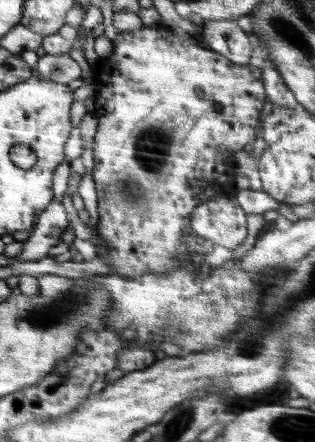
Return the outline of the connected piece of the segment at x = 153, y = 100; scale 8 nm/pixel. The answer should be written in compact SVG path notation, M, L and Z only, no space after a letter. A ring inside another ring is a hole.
M156 24L151 26L143 26L141 29L133 29L131 31L121 31L113 43L113 54L107 58L99 58L97 61L98 66L94 70L96 80L96 92L93 97L95 101L94 114L97 117L98 125L96 134L93 140L93 179L98 198L99 220L95 226L98 240L91 238L91 242L97 248L96 256L105 260L112 266L110 273L121 275L122 277L140 277L145 273L165 273L165 271L175 271L181 266L173 264L173 255L183 255L182 267L188 266L191 262L196 262L205 267L203 262L199 261L197 255L193 255L187 249L182 237L192 233L191 228L191 212L201 203L215 197L233 196L237 190L233 186L235 172L231 170L229 162L231 156L237 150L243 149L245 144L252 144L257 138L257 129L260 126L260 113L262 112L263 105L266 101L266 94L264 92L263 80L261 80L260 68L254 67L251 64L240 66L232 64L227 58L223 57L220 53L208 49L204 45L192 44L189 40L184 40L172 32L165 24Z

